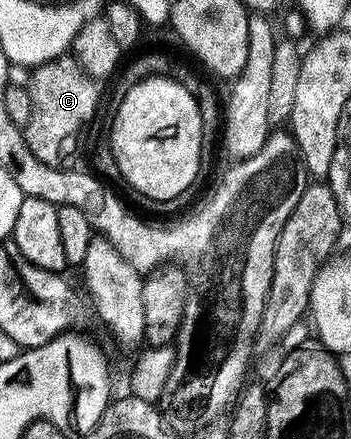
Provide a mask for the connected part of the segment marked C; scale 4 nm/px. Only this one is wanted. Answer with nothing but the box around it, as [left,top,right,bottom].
[26,55,101,169]

